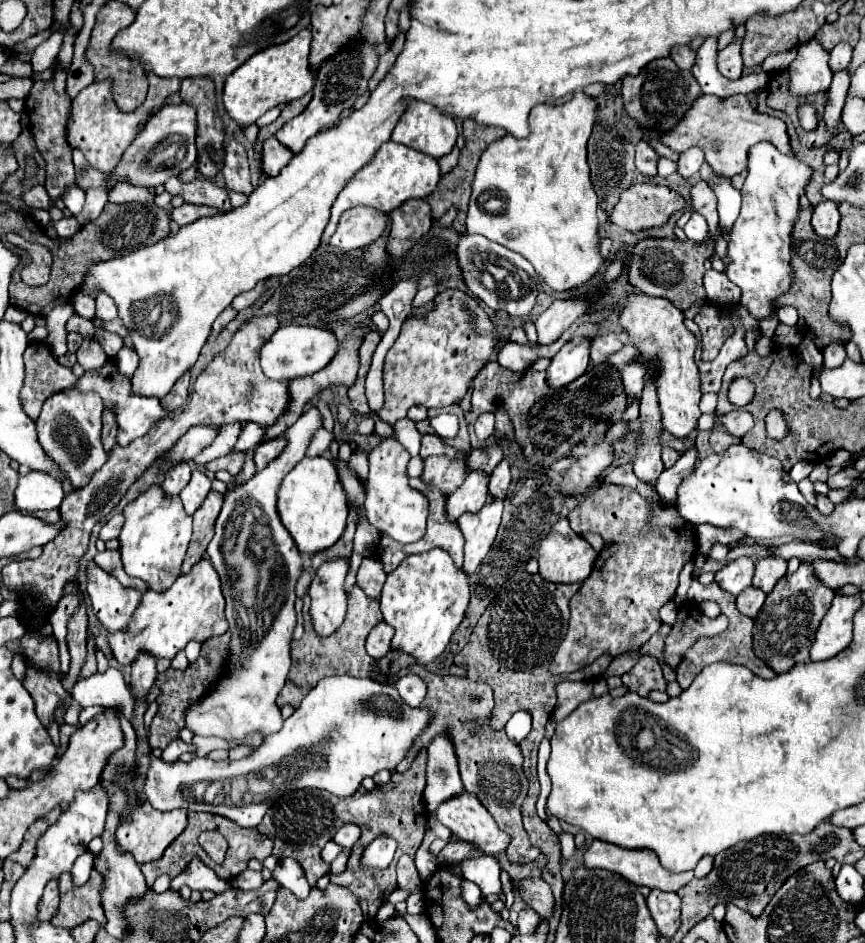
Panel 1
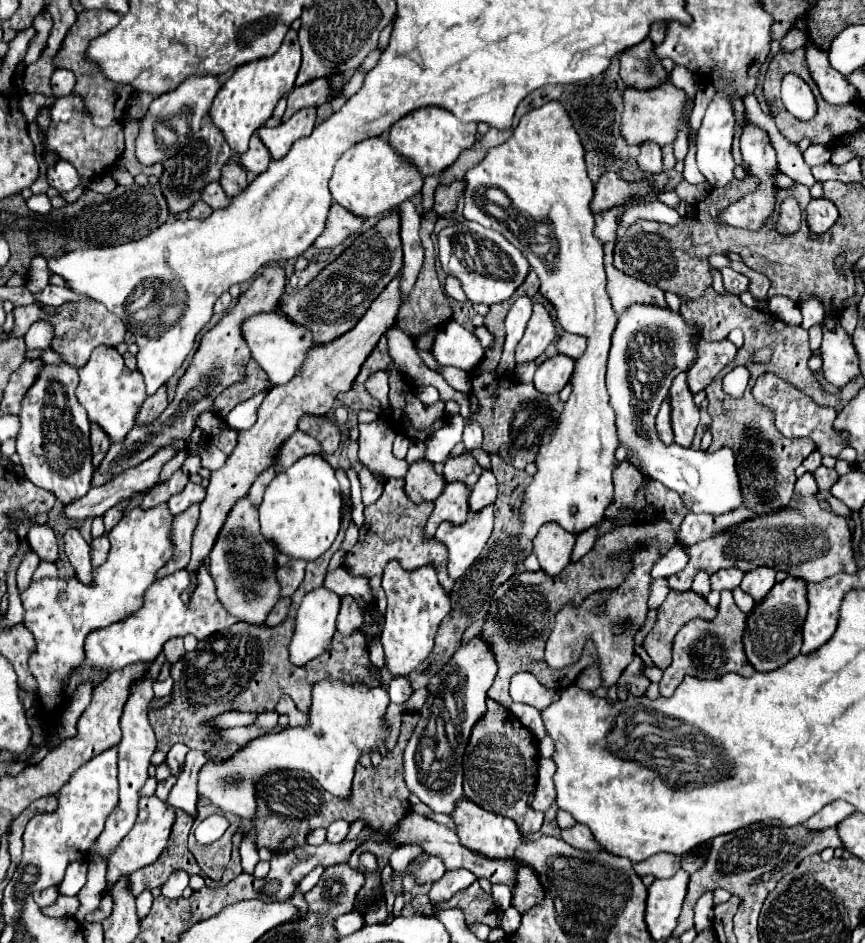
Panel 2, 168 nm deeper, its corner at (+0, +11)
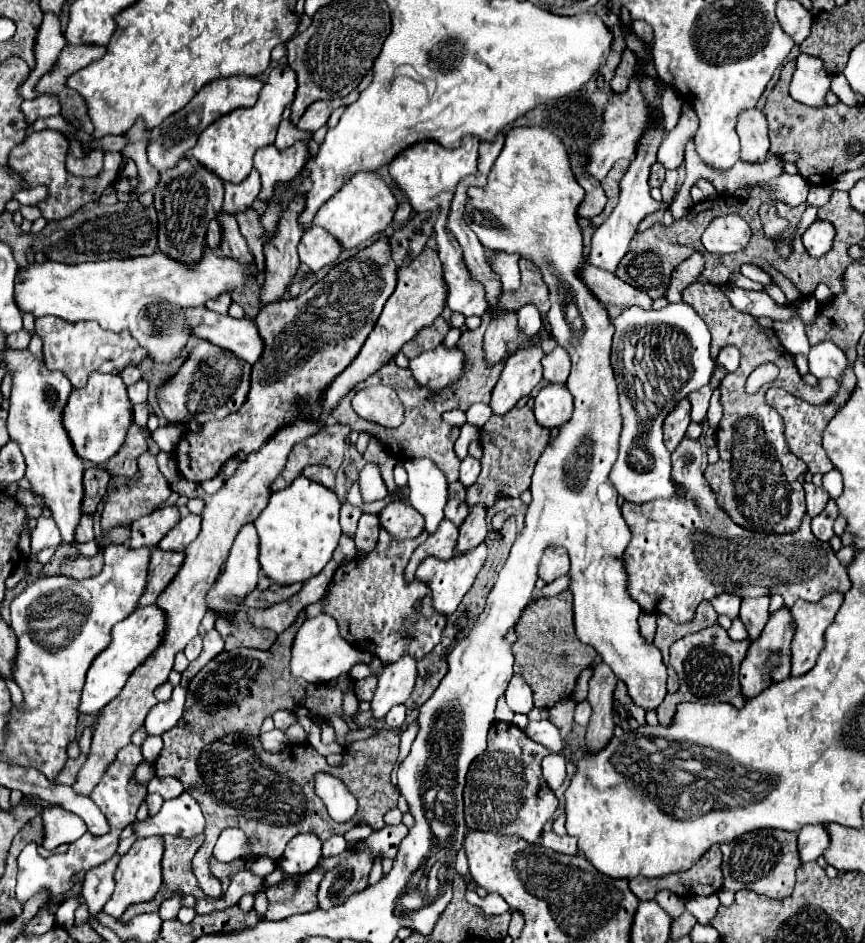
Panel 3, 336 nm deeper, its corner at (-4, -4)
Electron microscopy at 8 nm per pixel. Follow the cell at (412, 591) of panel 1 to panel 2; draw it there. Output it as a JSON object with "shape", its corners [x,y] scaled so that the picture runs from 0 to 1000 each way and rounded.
{"shape":[[[451,594],[446,598],[442,624],[449,634],[446,660],[442,666],[446,706],[453,715],[467,717],[476,713],[488,700],[492,700],[499,691],[506,664],[520,649],[520,630],[513,628],[511,619],[506,617],[502,598],[492,598],[490,602],[467,607],[467,602],[462,602],[462,594]]]}

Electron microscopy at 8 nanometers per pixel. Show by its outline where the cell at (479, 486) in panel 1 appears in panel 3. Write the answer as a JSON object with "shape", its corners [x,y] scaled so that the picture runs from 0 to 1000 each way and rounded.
{"shape":[[[513,550],[502,563],[502,567],[495,567],[495,572],[486,576],[481,584],[476,586],[469,599],[469,616],[472,618],[479,616],[479,606],[495,589],[504,589],[504,593],[523,593],[525,582],[527,582],[527,572],[529,572],[529,559]]]}

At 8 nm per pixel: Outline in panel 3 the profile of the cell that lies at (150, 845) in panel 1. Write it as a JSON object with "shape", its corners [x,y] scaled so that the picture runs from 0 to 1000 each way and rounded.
{"shape":[[[169,888],[169,890],[157,890],[155,896],[150,898],[150,902],[143,909],[139,909],[139,915],[136,915],[134,928],[132,928],[134,941],[132,941],[129,951],[120,960],[120,966],[125,970],[136,975],[150,960],[171,958],[180,951],[180,947],[187,938],[187,919],[185,919],[187,902],[190,902],[190,896],[183,888]]]}

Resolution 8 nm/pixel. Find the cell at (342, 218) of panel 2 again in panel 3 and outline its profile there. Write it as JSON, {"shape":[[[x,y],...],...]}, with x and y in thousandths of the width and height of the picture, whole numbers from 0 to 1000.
{"shape":[[[354,241],[345,260],[347,279],[356,281],[361,287],[382,281],[393,270],[393,266],[395,262],[391,256],[384,253],[384,249],[379,249],[372,241]]]}

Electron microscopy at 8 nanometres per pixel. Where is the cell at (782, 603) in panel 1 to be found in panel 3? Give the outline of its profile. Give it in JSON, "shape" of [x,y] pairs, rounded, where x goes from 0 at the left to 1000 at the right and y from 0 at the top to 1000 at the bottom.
{"shape":[[[904,644],[904,646],[899,646],[897,650],[890,652],[881,673],[872,682],[867,682],[865,695],[862,695],[862,699],[858,701],[858,707],[855,707],[855,729],[860,733],[862,743],[874,739],[886,729],[913,718],[913,682],[916,682],[916,676],[918,676],[916,665],[918,665],[918,661],[916,661],[913,648],[909,644]]]}

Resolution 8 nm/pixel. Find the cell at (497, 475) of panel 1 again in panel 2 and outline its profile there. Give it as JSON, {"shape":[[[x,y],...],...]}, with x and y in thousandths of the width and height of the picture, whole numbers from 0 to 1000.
{"shape":[[[560,498],[555,509],[546,515],[546,526],[543,526],[543,539],[546,543],[557,541],[560,537],[569,534],[576,524],[576,509],[569,498]]]}

